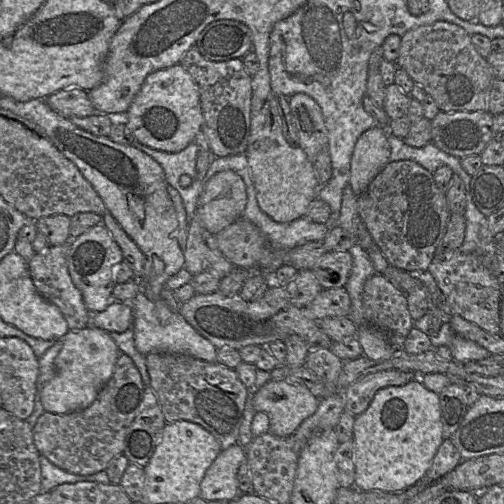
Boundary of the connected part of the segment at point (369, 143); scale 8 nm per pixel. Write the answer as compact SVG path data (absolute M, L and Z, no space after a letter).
M376 126L366 130L358 138L350 168L350 186L359 197L375 176L390 162L391 147L387 127Z

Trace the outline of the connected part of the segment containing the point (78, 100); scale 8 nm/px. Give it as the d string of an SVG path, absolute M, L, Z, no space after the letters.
M81 88L60 90L49 95L45 101L53 111L68 119L74 116L87 117L97 113L88 92Z

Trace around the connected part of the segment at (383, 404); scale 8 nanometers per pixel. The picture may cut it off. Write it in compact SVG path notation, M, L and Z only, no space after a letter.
M420 376L404 386L389 386L376 392L369 407L356 416L353 440L355 465L354 486L359 491L402 492L420 482L431 467L439 446L444 441L439 394L427 389Z

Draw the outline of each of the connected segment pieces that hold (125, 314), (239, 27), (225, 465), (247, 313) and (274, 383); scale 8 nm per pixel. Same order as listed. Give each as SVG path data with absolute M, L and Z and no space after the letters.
M114 300L106 310L90 314L88 327L96 327L110 333L123 333L132 325L133 308L131 303Z
M217 20L206 26L194 47L204 58L211 61L242 59L253 50L252 34L241 22Z
M238 443L221 450L202 479L199 497L205 501L236 499L241 494L237 472L244 462L246 462L246 450Z
M219 292L195 295L190 301L182 304L180 314L217 349L229 347L239 351L249 345L268 346L276 340L284 341L291 335L298 335L307 342L319 329L317 320L313 319L306 308L276 309L263 298L247 302L240 294L232 297L223 296Z
M274 380L267 382L257 390L251 390L252 404L257 412L264 412L269 417L269 432L277 437L288 437L317 410L320 400L315 397L309 389L298 384L291 384L284 380Z

